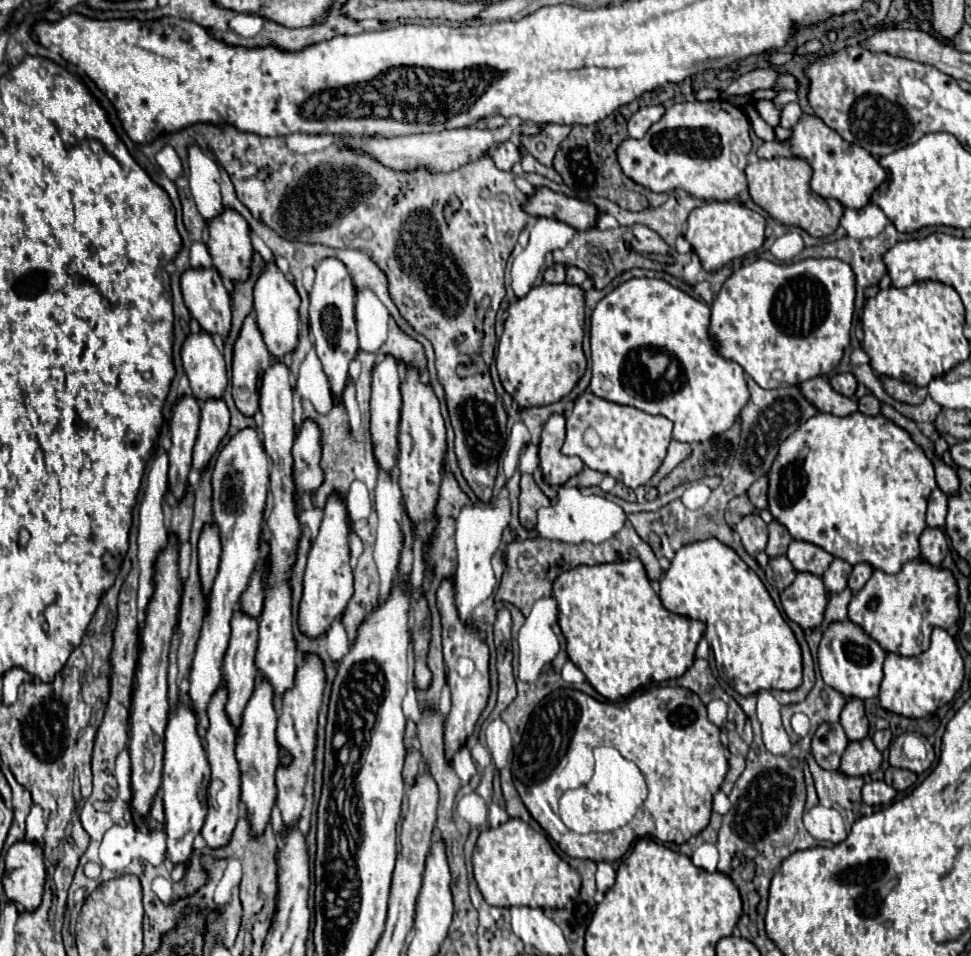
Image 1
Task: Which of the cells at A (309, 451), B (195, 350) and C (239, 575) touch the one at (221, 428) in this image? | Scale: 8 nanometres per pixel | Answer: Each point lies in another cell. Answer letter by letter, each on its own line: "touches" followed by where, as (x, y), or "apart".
A: apart
B: touches (210, 397)
C: touches (219, 448)

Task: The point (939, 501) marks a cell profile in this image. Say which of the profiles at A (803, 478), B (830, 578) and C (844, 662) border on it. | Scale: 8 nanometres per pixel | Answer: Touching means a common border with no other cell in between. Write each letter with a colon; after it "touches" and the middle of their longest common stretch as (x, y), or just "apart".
A: touches (926, 506)
B: apart
C: apart

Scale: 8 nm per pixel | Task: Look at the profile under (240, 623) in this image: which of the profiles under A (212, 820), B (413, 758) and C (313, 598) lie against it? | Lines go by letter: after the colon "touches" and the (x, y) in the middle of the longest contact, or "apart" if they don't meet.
A: touches (225, 710)
B: apart
C: apart

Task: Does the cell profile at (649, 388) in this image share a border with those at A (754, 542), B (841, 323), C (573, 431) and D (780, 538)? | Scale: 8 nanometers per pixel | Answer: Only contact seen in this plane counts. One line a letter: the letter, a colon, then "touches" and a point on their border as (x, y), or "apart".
A: apart
B: touches (715, 350)
C: touches (629, 405)
D: apart

